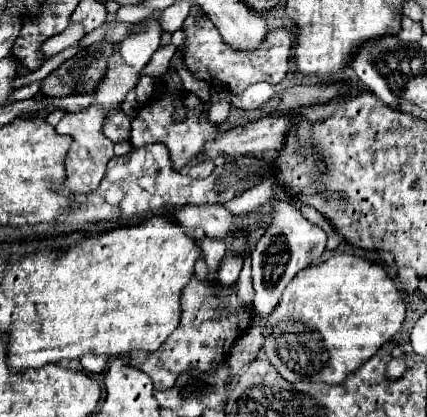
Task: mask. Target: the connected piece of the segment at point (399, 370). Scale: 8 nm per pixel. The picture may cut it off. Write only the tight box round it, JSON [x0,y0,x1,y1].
[386,360,406,380]

